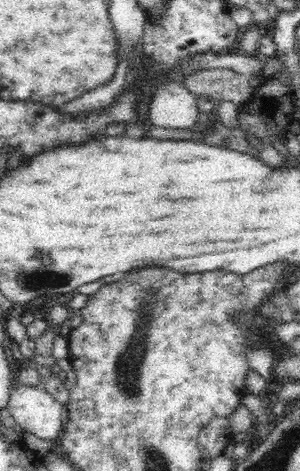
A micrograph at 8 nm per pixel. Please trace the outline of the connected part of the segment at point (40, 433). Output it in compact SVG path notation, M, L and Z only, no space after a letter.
M14 386L7 408L23 432L52 442L60 436L65 407L44 388Z

